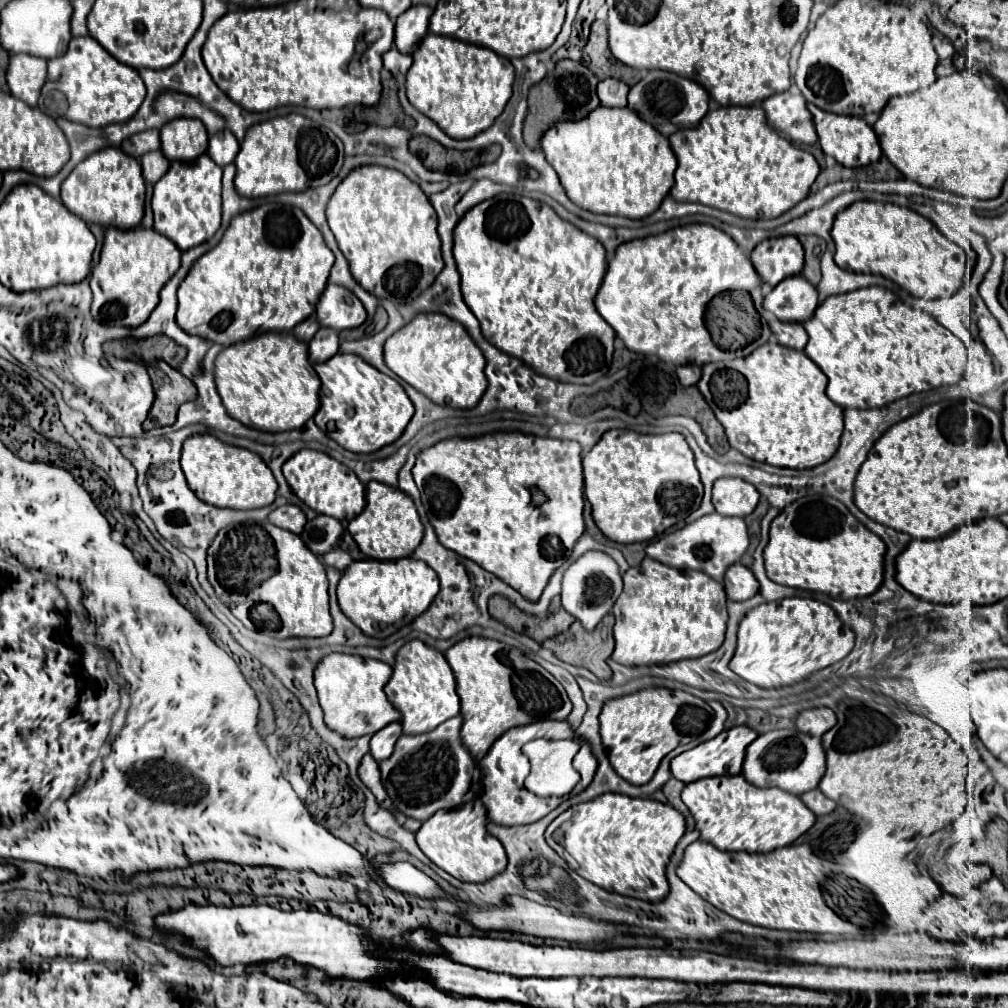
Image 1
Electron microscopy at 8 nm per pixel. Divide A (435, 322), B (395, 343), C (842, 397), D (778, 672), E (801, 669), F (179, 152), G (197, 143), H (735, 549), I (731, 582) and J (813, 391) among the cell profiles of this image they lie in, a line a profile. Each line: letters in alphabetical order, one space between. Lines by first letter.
A B
C
D E
F G
H
I
J

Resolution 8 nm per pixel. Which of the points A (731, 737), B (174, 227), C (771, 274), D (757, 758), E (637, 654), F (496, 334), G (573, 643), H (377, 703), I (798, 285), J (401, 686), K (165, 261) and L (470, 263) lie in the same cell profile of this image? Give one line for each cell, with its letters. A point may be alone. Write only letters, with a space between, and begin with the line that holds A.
A
B
C
D
E
F L
G
H
I
J
K

